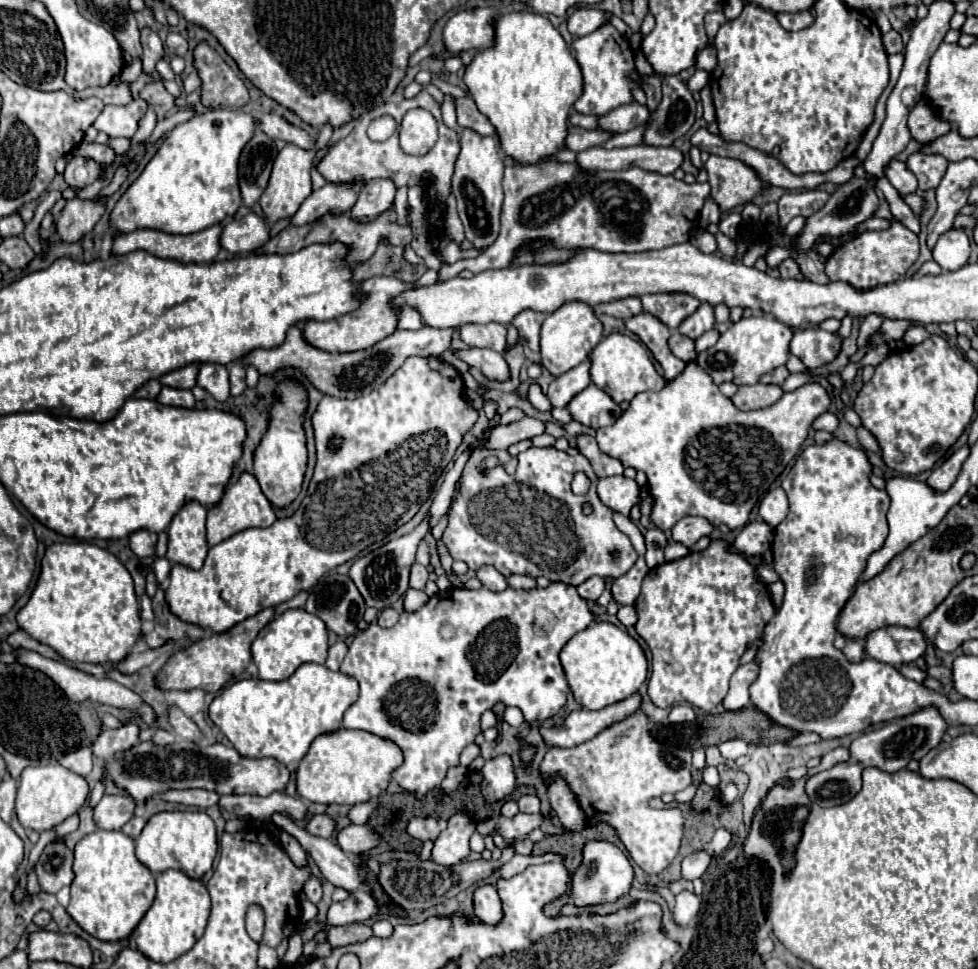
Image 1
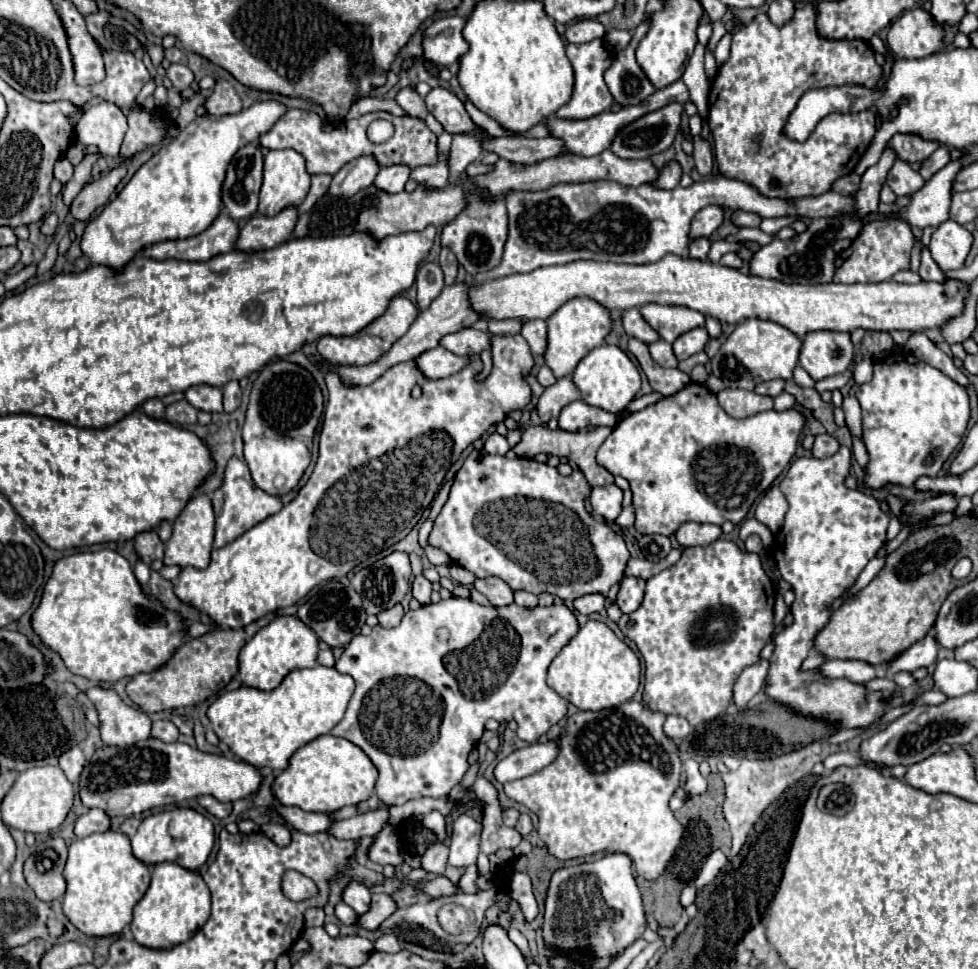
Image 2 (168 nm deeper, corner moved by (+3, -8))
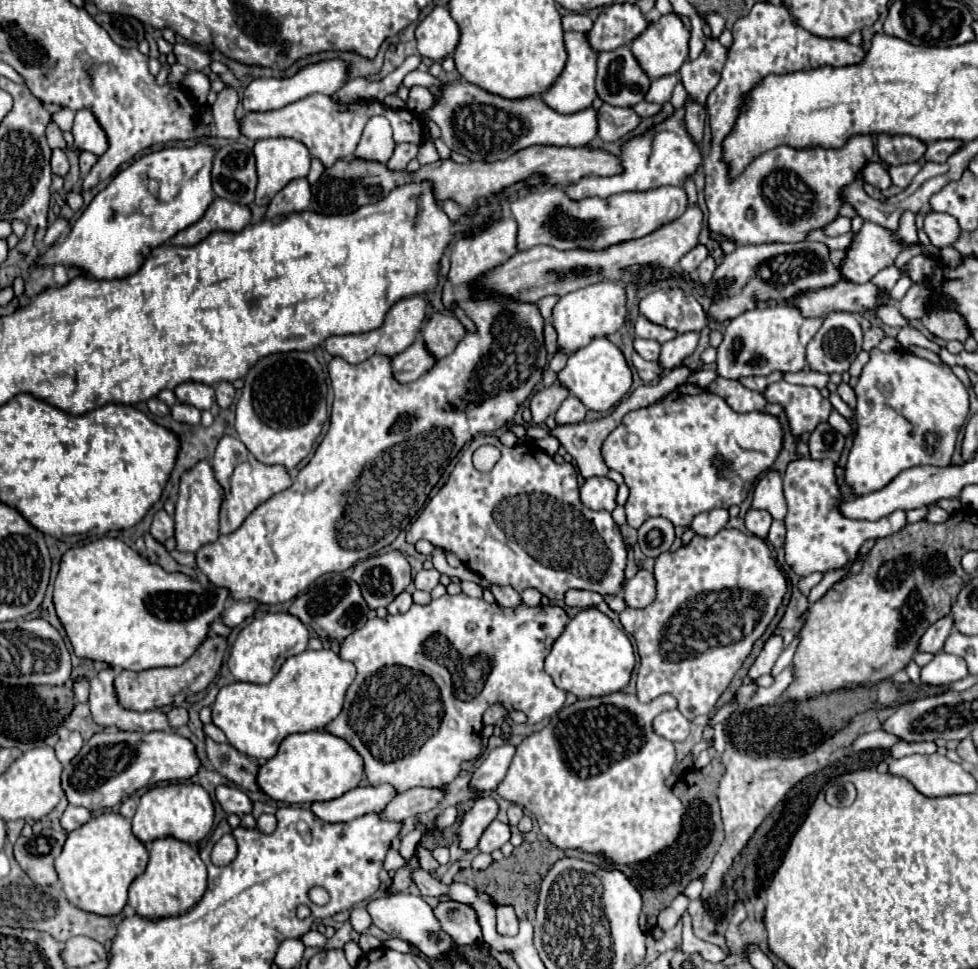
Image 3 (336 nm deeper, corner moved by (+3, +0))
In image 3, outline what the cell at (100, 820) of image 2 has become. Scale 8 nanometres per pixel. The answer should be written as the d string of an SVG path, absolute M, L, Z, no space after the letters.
M67 806L67 810L65 810L63 816L61 816L61 826L63 826L67 832L73 832L73 830L77 830L79 826L87 824L89 820L91 820L89 808L85 808L85 806Z

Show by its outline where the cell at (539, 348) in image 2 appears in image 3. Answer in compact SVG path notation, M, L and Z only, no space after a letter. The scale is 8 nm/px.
M549 320L545 322L543 338L545 338L545 348L547 348L549 356L553 356L553 354L557 352L557 332L555 332L555 328L551 326L551 322L549 322Z

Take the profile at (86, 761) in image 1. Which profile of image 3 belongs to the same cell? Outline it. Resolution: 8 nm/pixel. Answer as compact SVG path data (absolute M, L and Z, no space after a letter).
M69 732L65 738L61 738L55 746L55 754L63 766L67 766L83 748L83 738L79 732Z

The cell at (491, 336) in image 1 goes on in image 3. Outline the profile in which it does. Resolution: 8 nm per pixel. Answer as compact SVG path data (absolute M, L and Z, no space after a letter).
M435 312L429 316L429 322L423 326L425 346L435 358L449 356L463 338L465 338L465 328L455 316L443 316Z

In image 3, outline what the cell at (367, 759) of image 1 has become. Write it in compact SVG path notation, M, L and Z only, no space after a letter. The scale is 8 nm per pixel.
M325 730L291 734L281 742L277 756L259 768L257 784L273 800L289 804L311 804L343 796L359 786L365 776L363 758L355 748Z

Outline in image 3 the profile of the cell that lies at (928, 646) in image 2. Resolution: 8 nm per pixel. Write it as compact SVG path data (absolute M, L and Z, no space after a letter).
M945 616L945 618L937 620L937 622L931 624L931 626L927 628L927 632L921 636L917 652L937 654L937 652L943 648L943 644L945 644L947 636L951 634L951 630L953 630L953 620L951 620L951 616Z

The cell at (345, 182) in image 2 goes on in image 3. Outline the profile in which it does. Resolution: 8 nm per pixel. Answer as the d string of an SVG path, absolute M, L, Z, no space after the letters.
M373 116L363 130L363 138L357 144L353 158L385 164L391 158L393 150L395 150L395 142L391 136L389 120L383 116Z

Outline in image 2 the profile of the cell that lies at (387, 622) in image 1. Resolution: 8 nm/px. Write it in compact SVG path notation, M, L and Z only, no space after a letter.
M395 604L393 608L389 608L389 610L385 610L385 612L379 614L379 624L381 624L383 628L393 628L393 626L397 626L397 624L401 622L403 614L405 614L403 606L401 606L401 604Z

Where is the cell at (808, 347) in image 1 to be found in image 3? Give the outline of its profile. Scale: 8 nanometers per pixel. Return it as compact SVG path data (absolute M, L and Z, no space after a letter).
M829 314L807 344L807 364L815 372L843 374L861 352L861 342L863 332L853 314Z

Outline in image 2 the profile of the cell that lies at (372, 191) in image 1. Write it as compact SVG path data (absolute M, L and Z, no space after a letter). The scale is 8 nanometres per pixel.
M393 164L387 168L381 168L381 172L375 178L375 186L383 188L385 192L401 192L405 188L405 182L409 180L411 168L405 164Z

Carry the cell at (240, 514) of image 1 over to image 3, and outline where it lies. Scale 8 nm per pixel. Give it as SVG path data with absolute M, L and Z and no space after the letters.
M223 436L213 458L213 472L217 482L223 488L223 504L221 504L221 534L235 532L243 520L263 502L267 502L271 496L287 490L291 486L291 478L283 466L265 466L257 462L249 450L243 446L241 440Z

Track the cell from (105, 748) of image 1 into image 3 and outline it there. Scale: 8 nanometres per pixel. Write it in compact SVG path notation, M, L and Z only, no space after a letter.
M107 668L101 670L91 680L91 694L89 694L89 706L93 720L107 728L117 726L119 730L133 730L133 732L153 732L153 730L167 730L167 716L159 710L147 710L147 712L135 712L127 710L119 704L117 692L115 692L115 670Z

